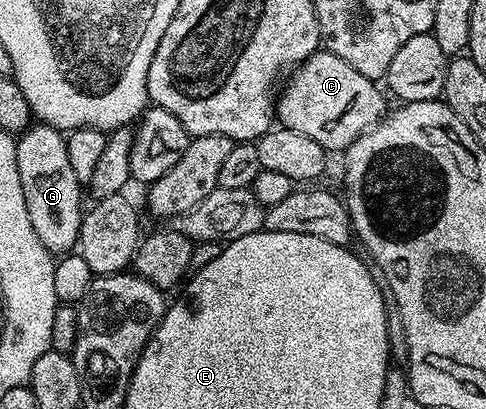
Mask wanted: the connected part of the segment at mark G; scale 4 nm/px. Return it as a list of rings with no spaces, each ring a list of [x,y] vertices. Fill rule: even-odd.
[[[43,123],[29,124],[28,128],[19,134],[16,142],[16,162],[18,163],[18,179],[22,179],[22,195],[26,195],[26,211],[30,211],[30,223],[38,239],[53,255],[64,255],[75,250],[76,240],[80,237],[80,189],[82,182],[74,175],[70,168],[70,155],[66,155],[66,137],[61,130]]]

